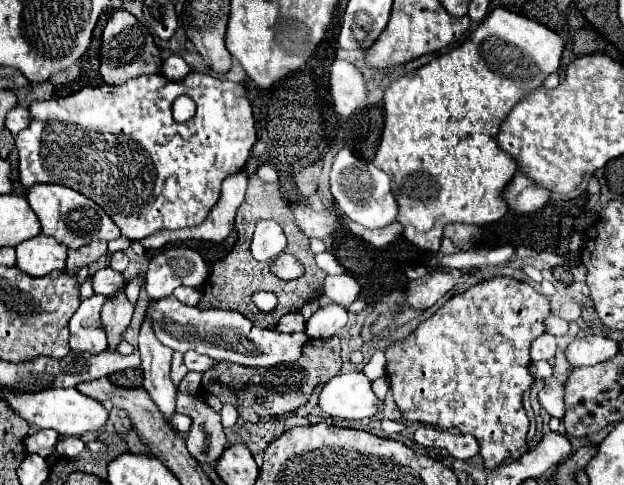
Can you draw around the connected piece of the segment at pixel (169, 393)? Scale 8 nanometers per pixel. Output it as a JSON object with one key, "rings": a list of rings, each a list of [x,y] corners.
{"rings":[[[147,318],[147,324],[141,324],[139,330],[139,352],[143,368],[143,388],[149,392],[157,408],[169,420],[169,414],[175,412],[175,384],[169,378],[173,350],[157,340],[153,334],[153,322]]]}

